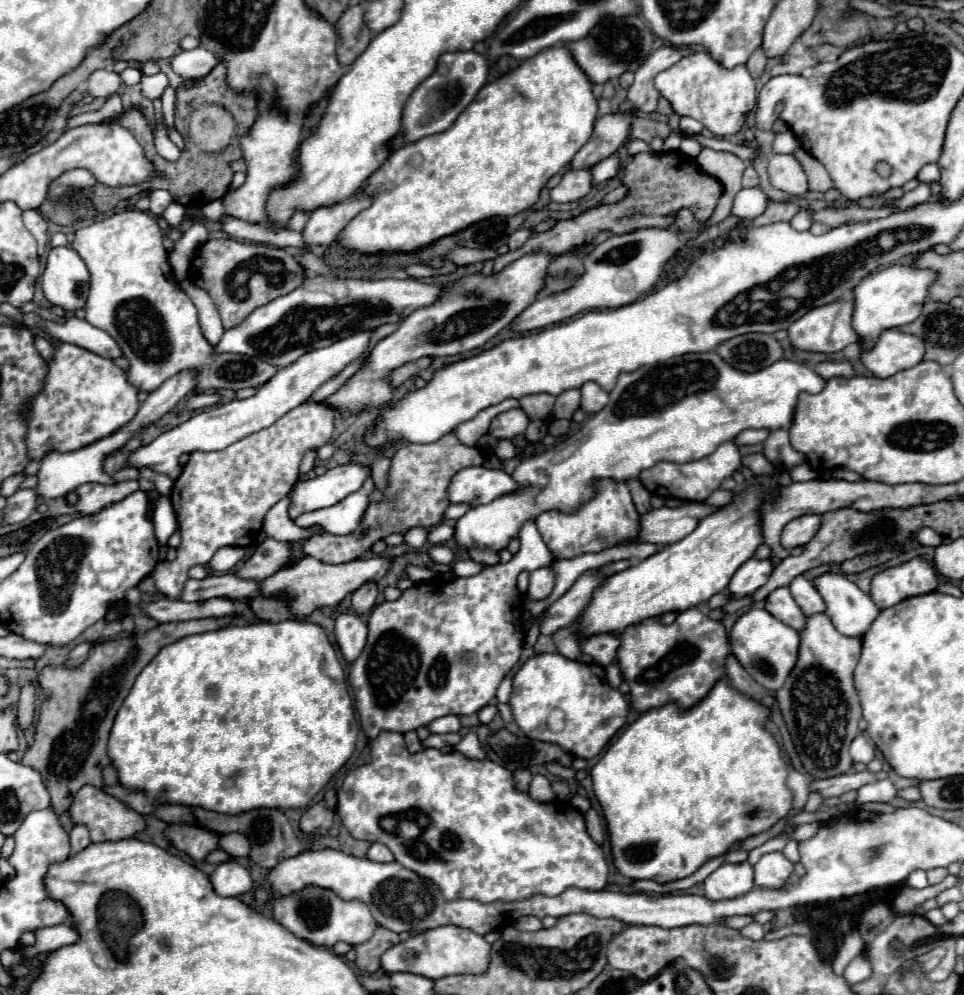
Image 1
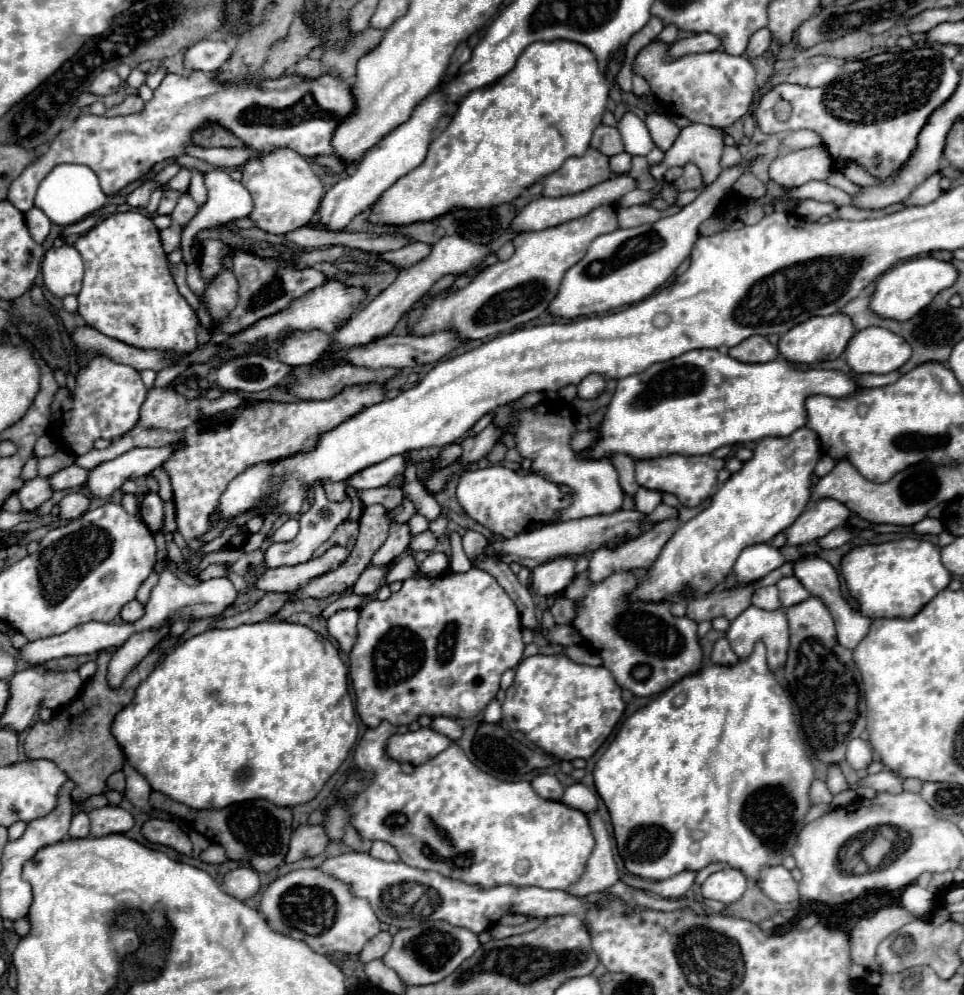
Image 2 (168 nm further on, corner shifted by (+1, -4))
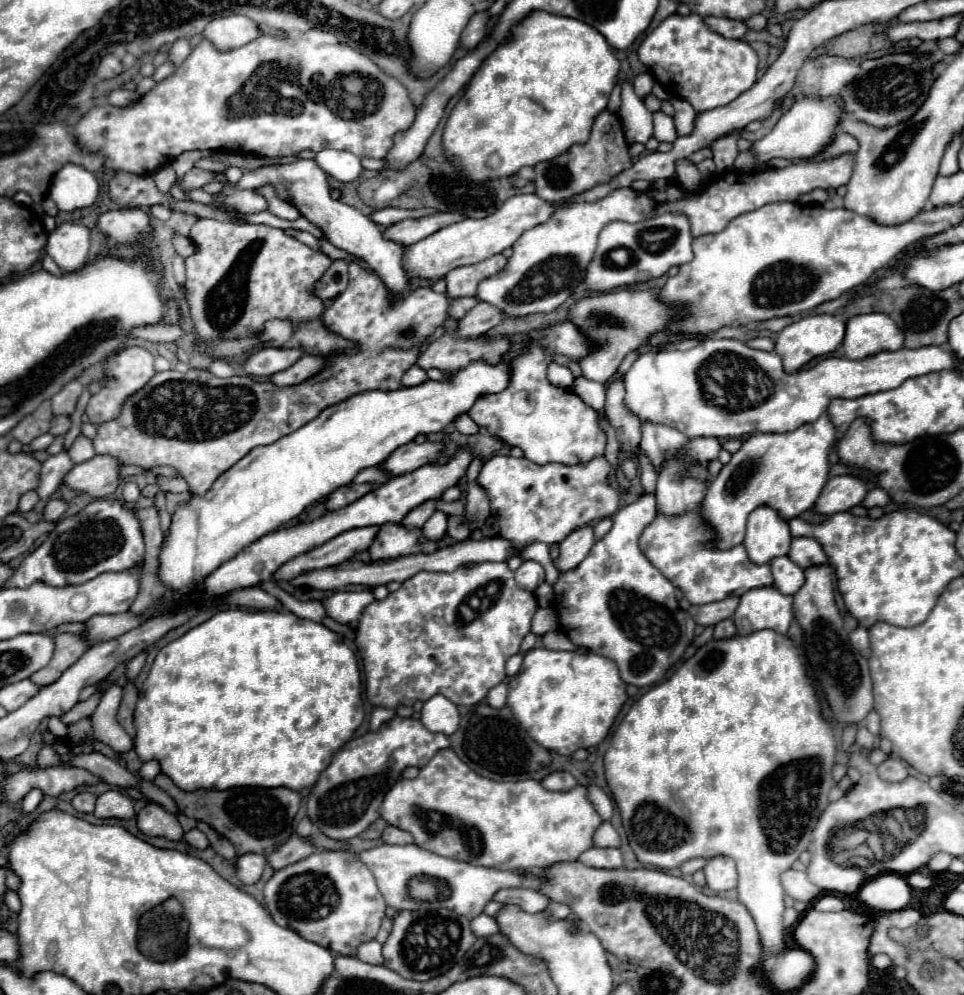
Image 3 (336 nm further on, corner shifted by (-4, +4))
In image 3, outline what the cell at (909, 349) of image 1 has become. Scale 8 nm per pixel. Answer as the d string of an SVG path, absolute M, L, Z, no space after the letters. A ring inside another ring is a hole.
M885 313L855 315L845 323L843 349L849 359L863 359L879 351L897 351L903 347L903 333Z

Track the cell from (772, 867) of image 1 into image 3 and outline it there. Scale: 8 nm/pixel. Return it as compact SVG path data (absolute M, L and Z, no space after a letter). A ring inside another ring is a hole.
M789 869L789 871L785 871L781 875L781 883L783 883L785 893L789 897L793 897L795 901L809 903L809 901L813 901L813 899L817 899L821 895L821 889L815 887L815 883L809 881L805 871L793 871L793 869Z

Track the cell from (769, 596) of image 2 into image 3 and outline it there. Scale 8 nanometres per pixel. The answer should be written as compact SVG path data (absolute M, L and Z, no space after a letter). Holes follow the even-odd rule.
M701 509L683 515L663 515L657 517L643 529L639 537L639 549L643 555L677 587L683 591L685 599L693 605L705 605L721 601L729 595L743 595L755 587L773 585L773 575L769 565L755 565L745 555L743 545L731 549L717 549L717 539L713 527L703 519Z

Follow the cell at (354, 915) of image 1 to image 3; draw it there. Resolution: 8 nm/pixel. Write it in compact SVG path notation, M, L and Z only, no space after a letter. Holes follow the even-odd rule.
M319 851L287 865L273 873L263 893L277 925L289 927L303 939L339 955L355 955L361 943L375 939L385 915L385 901L375 877L351 851Z

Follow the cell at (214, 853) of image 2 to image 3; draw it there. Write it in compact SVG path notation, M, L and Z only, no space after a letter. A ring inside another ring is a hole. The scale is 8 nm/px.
M191 829L191 831L187 831L185 837L183 837L183 841L189 843L191 847L197 847L197 849L205 849L205 847L209 847L209 841L207 841L205 833L201 833L199 829Z

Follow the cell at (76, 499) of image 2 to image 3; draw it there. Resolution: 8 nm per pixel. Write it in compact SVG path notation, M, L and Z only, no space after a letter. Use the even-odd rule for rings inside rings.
M51 499L45 505L41 519L45 519L45 521L59 521L59 517L63 517L65 509L67 509L67 501L63 501L63 499Z

